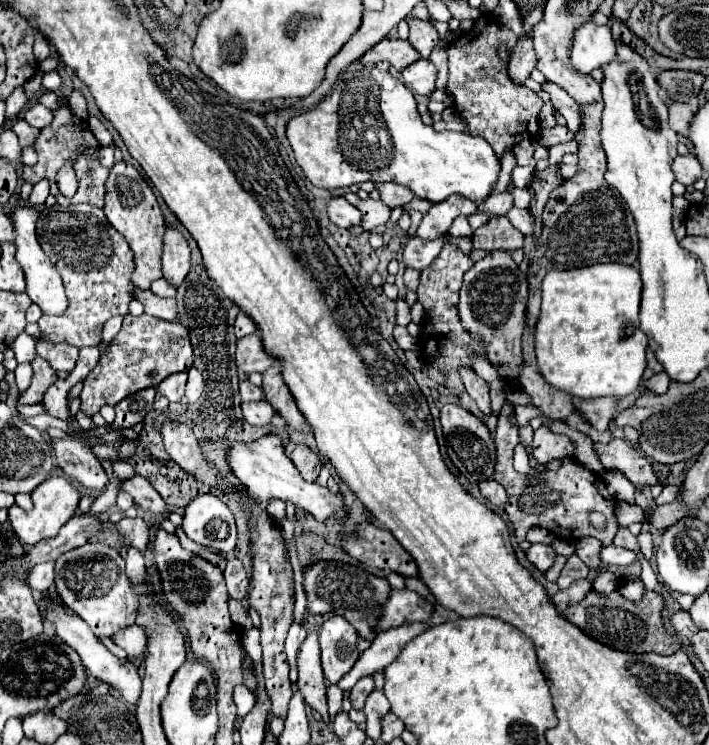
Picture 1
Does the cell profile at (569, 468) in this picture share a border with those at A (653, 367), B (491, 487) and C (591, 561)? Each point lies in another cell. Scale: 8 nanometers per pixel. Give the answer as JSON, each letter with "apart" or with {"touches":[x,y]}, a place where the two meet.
{"A":"apart","B":{"touches":[503,489]},"C":{"touches":[586,536]}}

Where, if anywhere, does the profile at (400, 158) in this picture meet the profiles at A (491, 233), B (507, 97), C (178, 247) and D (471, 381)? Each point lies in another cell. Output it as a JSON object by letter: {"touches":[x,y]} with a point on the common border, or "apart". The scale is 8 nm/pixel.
{"A":"apart","B":{"touches":[487,143]},"C":"apart","D":"apart"}

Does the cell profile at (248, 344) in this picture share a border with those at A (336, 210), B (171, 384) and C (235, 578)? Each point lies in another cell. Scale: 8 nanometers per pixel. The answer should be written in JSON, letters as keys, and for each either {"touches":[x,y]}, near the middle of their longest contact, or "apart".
{"A":"apart","B":"apart","C":"apart"}

